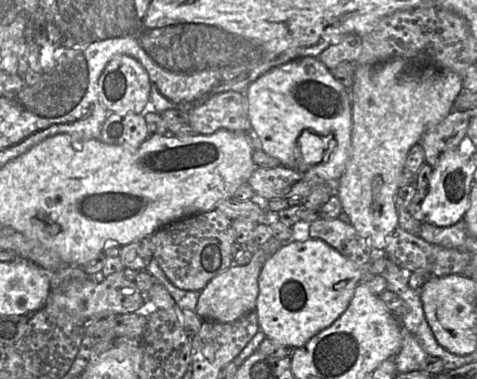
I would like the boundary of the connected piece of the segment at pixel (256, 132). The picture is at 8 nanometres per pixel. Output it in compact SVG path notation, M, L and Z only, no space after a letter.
M302 57L277 66L252 82L246 92L249 105L251 134L258 146L268 155L280 161L281 165L291 169L299 169L297 141L304 130L310 130L326 139L333 138L335 146L330 144L331 152L326 161L307 168L305 174L317 176L326 181L339 181L351 155L352 145L352 100L350 89L345 88L331 74L330 70L318 57Z

